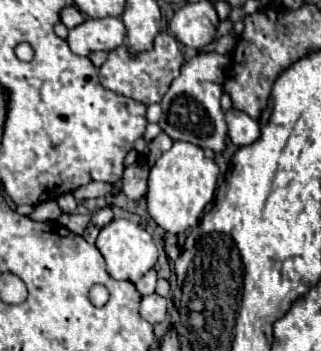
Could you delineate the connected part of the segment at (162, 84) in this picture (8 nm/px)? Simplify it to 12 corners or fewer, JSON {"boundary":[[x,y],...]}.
{"boundary":[[174,35],[130,57],[110,51],[100,83],[144,105],[160,103],[178,77]]}

